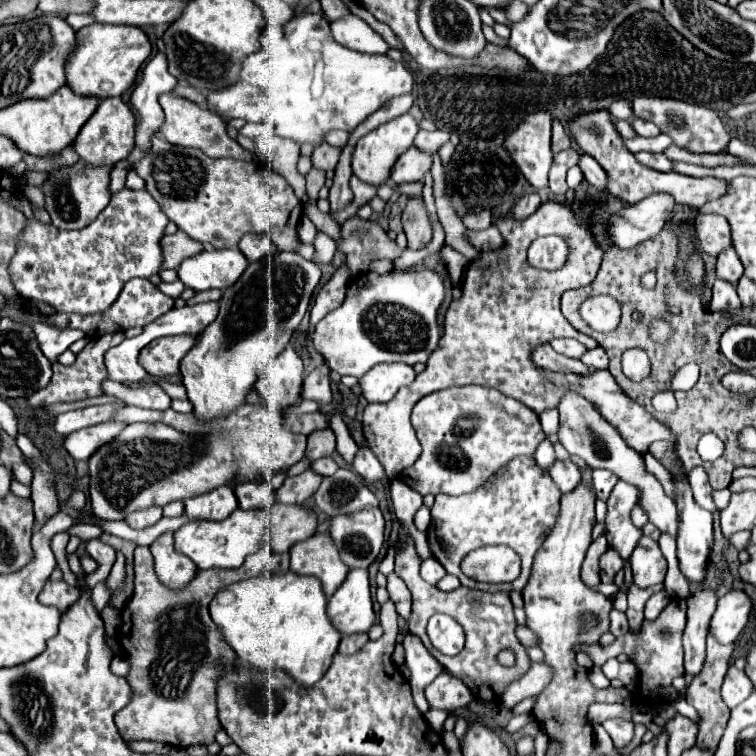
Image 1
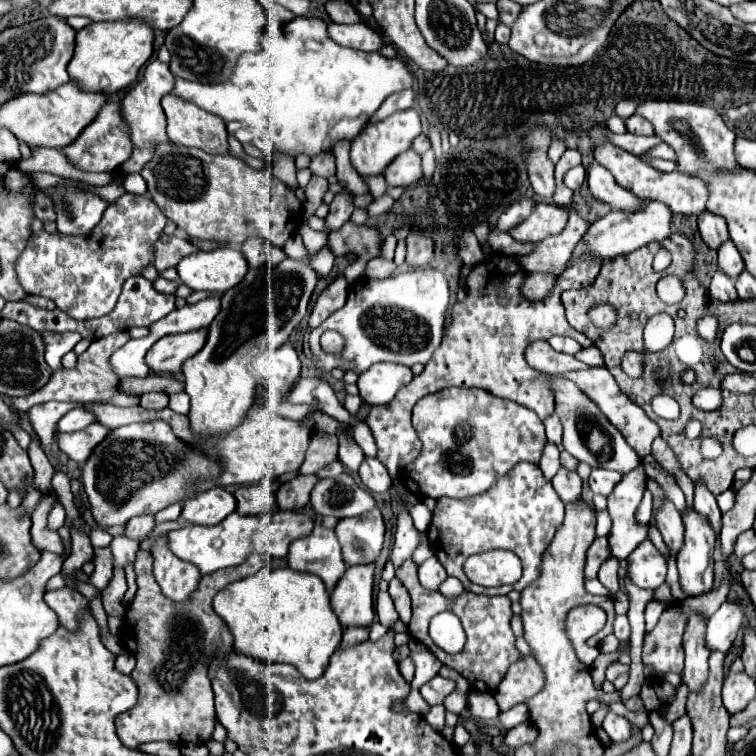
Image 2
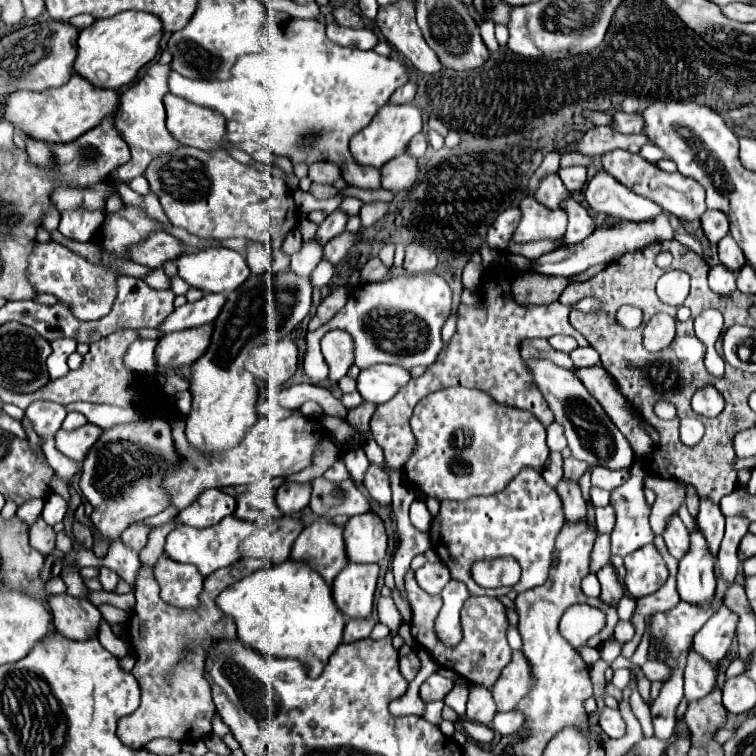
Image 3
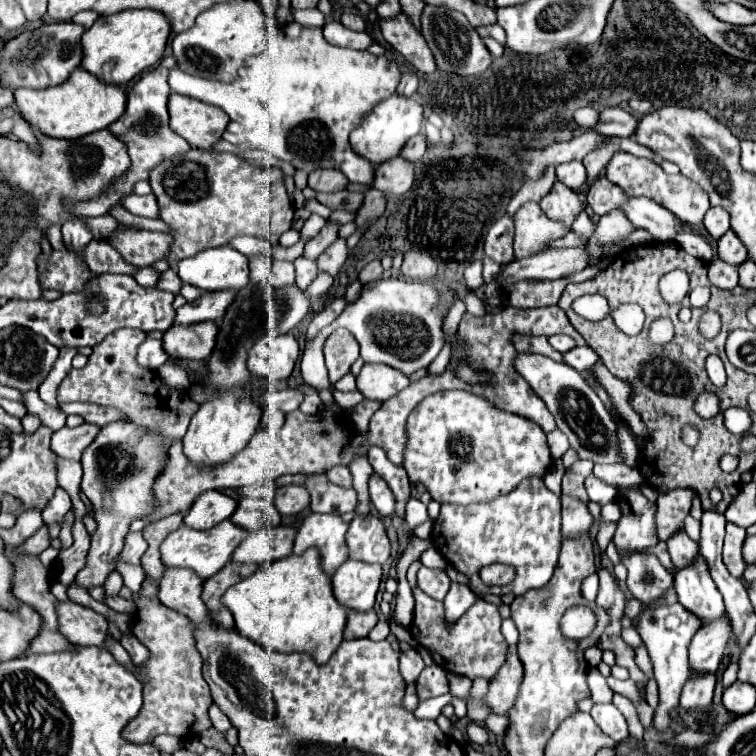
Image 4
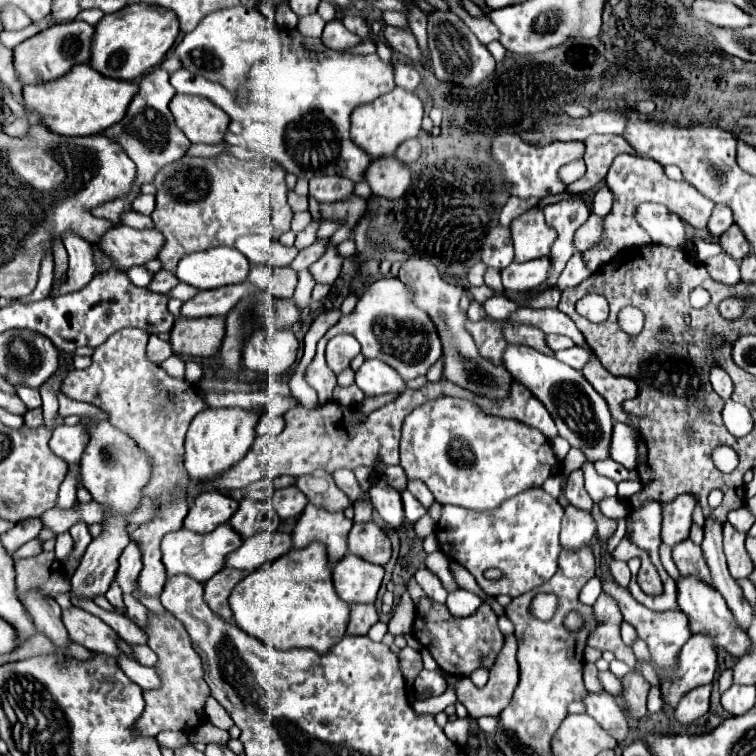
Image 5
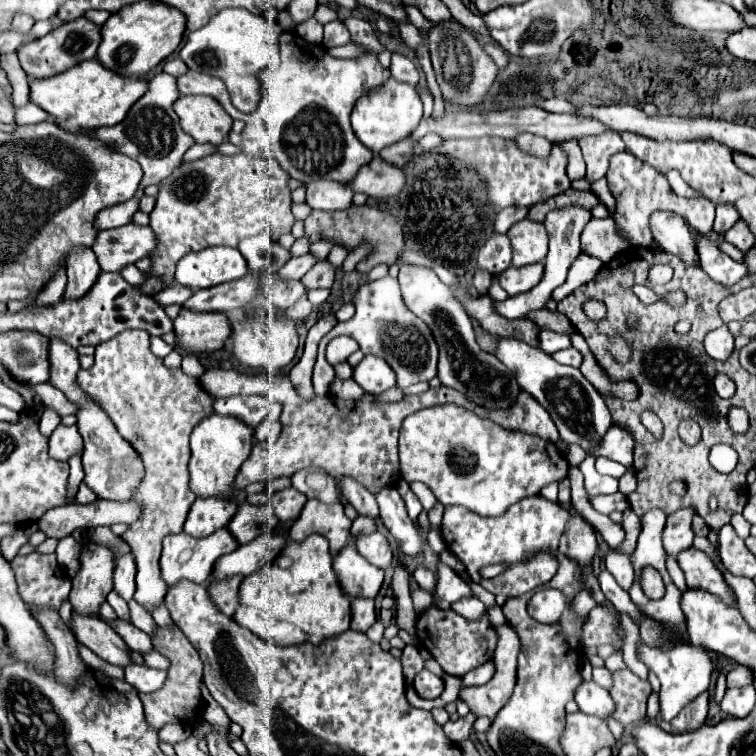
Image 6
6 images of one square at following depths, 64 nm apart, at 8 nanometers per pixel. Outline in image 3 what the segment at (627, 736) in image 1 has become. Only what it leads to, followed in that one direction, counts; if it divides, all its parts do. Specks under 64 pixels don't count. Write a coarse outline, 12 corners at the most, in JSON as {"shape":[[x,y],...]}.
{"shape":[[604,708],[600,728],[610,738],[626,734],[620,712]]}

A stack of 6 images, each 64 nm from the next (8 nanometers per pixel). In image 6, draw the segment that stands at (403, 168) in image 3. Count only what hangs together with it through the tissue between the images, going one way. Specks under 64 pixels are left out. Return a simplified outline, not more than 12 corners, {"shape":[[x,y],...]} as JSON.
{"shape":[[374,156],[350,182],[370,198],[398,196],[406,176]]}

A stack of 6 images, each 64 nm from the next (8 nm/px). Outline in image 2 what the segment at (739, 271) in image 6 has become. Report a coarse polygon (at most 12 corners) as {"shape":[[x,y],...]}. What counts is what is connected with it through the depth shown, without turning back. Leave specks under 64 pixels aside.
{"shape":[[716,272],[710,298],[718,302],[738,300],[734,280]]}

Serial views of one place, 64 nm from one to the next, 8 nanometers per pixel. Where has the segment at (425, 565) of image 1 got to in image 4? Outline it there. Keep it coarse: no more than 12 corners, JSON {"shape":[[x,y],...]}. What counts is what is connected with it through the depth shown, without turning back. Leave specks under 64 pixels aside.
{"shape":[[422,566],[418,588],[444,600],[450,588],[446,570]]}

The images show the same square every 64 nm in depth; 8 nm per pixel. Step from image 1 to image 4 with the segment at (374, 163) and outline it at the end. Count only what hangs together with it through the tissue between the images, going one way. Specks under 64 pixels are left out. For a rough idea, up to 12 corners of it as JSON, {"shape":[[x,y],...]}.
{"shape":[[394,94],[350,134],[372,164],[398,156],[422,128],[422,106]]}

